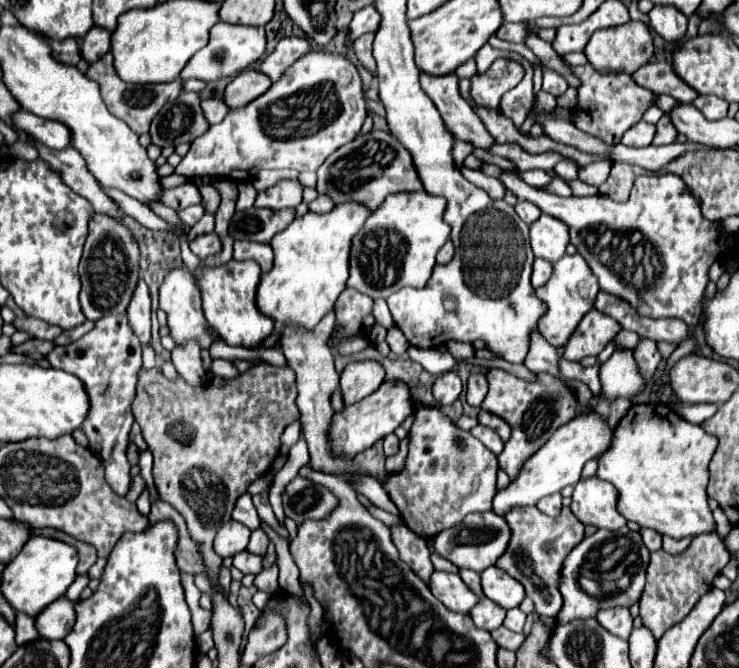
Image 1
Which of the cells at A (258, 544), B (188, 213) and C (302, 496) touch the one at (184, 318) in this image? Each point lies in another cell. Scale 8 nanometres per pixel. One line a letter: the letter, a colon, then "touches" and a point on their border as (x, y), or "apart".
A: apart
B: apart
C: apart

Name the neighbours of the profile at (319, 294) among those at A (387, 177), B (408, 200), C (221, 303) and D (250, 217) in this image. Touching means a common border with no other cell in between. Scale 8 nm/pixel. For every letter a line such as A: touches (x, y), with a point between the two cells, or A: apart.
A: touches (355, 202)
B: touches (350, 248)
C: touches (262, 313)
D: touches (282, 230)

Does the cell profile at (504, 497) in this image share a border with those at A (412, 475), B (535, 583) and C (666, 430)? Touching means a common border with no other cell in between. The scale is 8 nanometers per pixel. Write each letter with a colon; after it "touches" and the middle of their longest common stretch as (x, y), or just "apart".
A: touches (492, 500)
B: touches (519, 506)
C: touches (610, 444)

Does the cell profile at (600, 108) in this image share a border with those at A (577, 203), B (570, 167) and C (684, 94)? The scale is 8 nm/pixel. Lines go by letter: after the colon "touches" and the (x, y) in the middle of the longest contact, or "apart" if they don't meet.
A: apart
B: apart
C: touches (641, 85)

